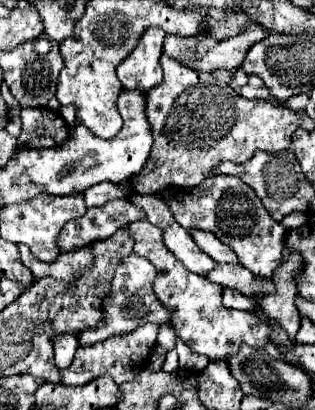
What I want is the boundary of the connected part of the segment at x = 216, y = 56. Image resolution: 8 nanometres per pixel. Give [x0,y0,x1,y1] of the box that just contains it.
[164,21,268,71]

